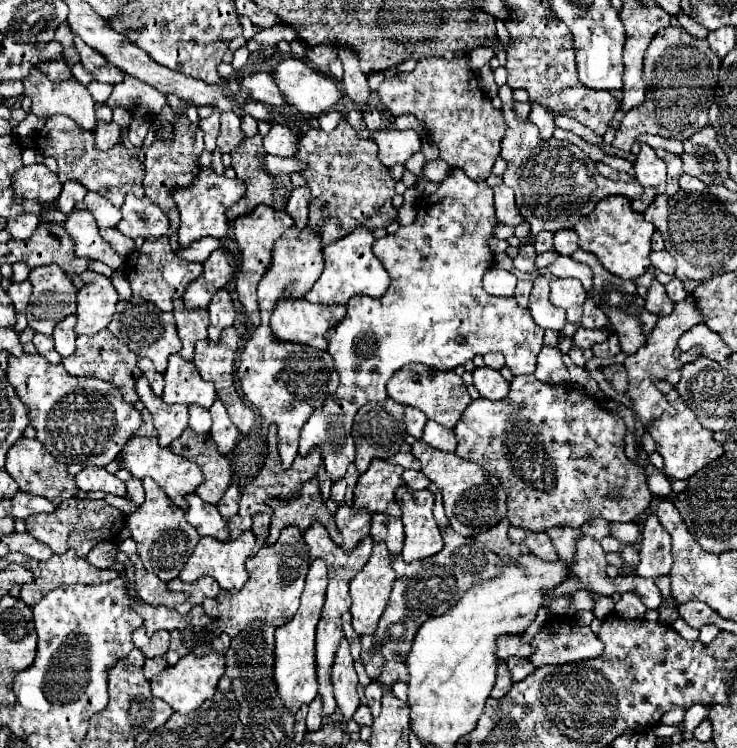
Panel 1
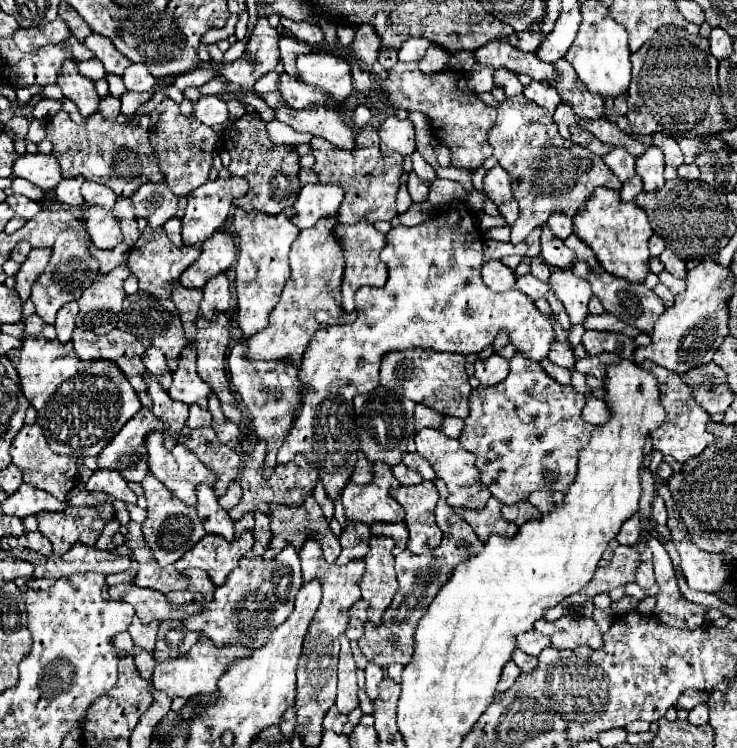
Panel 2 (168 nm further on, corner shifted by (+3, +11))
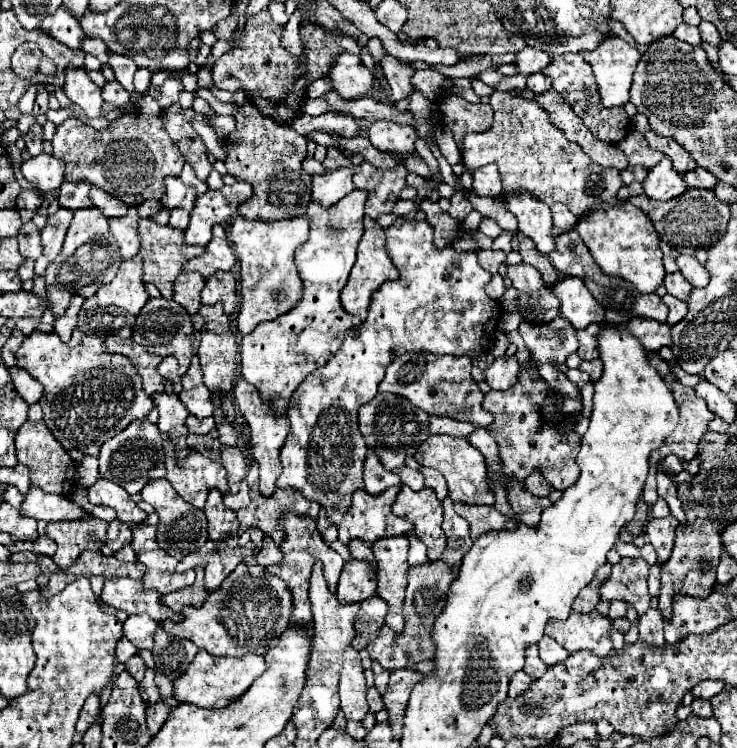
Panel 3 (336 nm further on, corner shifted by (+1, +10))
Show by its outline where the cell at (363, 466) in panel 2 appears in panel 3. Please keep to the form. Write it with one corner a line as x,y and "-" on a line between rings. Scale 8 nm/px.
368,450
366,462
364,462
364,482
366,482
366,492
378,496
384,490
392,488
392,486
400,486
400,478
388,470
384,470
384,466
380,466
380,460
376,458
376,454
372,450

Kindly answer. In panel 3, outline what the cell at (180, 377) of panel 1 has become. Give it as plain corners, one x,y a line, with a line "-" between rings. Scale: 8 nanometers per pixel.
198,356
192,358
190,370
182,378
182,386
184,388
180,392
180,400
186,406
186,410
196,418
212,416
212,412
214,412
212,392
206,388
204,380
202,380
202,368
198,362

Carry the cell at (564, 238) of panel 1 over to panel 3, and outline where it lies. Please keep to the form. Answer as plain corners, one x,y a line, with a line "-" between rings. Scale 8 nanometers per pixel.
554,204
554,206
550,206
550,210
552,210
552,220
554,220
554,226
556,228
562,228
562,230
572,230
572,226
576,224
576,216
564,206
564,204

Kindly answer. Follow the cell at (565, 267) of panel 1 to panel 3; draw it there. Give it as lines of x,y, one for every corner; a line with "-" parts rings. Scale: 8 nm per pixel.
502,192
502,198
506,202
506,210
510,210
518,218
518,230
524,236
532,238
542,254
550,254
554,246
554,238
550,236
550,208
538,198
534,198
530,192

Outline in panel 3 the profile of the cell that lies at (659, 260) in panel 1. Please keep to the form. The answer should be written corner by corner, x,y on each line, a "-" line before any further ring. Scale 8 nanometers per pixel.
678,256
676,258
682,276
694,286
694,288
706,288
708,286
708,272
706,268
694,258
694,256

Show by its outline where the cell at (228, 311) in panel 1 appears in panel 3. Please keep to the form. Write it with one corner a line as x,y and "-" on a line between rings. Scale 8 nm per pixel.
216,272
206,280
206,286
202,290
202,304
224,304
224,312
230,314
238,308
238,284
234,274
230,272

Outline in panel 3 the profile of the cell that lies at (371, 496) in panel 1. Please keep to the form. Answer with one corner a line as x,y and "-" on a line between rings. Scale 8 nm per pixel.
388,488
384,494
380,496
372,496
364,490
356,492
352,496
352,510
348,510
348,514
342,518
340,526
338,526
338,540
348,546
348,542
352,538
358,538
358,540
364,540
368,544
374,544
376,540
380,538
388,538
388,536
404,536
408,532
414,530
412,522
404,520
404,518
398,518
394,512
392,512
392,504
398,496
398,488

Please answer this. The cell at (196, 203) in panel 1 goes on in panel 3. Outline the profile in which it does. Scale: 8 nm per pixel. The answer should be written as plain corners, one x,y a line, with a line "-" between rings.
234,182
232,186
224,186
220,190
208,190
206,194
196,198
196,206
190,214
190,224
186,228
184,242
186,244
202,244
206,246
212,238
212,226
230,218
242,202
252,196
252,186
248,182

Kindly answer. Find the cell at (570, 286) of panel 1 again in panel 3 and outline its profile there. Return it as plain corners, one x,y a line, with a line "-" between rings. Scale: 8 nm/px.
564,278
552,288
552,292
560,300
562,316
574,328
580,330
584,326
604,322
604,308
592,298
580,278

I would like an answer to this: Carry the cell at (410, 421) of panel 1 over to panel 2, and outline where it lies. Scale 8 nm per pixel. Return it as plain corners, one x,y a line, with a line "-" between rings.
416,405
414,411
414,429
424,429
424,427
432,427
432,429
440,429
442,423
442,415
434,413
434,409
426,407
426,405

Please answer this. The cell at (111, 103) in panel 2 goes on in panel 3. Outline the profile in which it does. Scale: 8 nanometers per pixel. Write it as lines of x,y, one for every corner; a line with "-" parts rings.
118,80
106,82
102,88
102,96
104,96
104,102
116,104
116,106
128,106
128,102
130,102
130,94
122,88
122,84

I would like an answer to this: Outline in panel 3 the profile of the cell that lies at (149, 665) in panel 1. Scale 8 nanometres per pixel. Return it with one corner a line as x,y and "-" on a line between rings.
132,656
124,666
126,666
126,670
134,676
134,680
136,680
136,682
142,682
144,672
146,672
146,666
144,666
144,662
142,662
142,658
140,658
140,656

